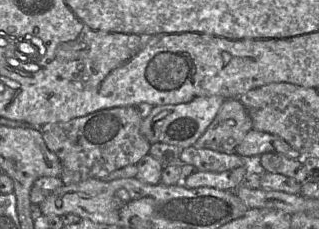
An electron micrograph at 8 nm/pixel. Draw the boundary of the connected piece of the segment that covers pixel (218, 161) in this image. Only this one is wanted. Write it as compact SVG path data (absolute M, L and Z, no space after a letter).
M194 145L180 151L180 163L193 165L197 171L225 172L246 165L246 159L236 153L226 154Z

